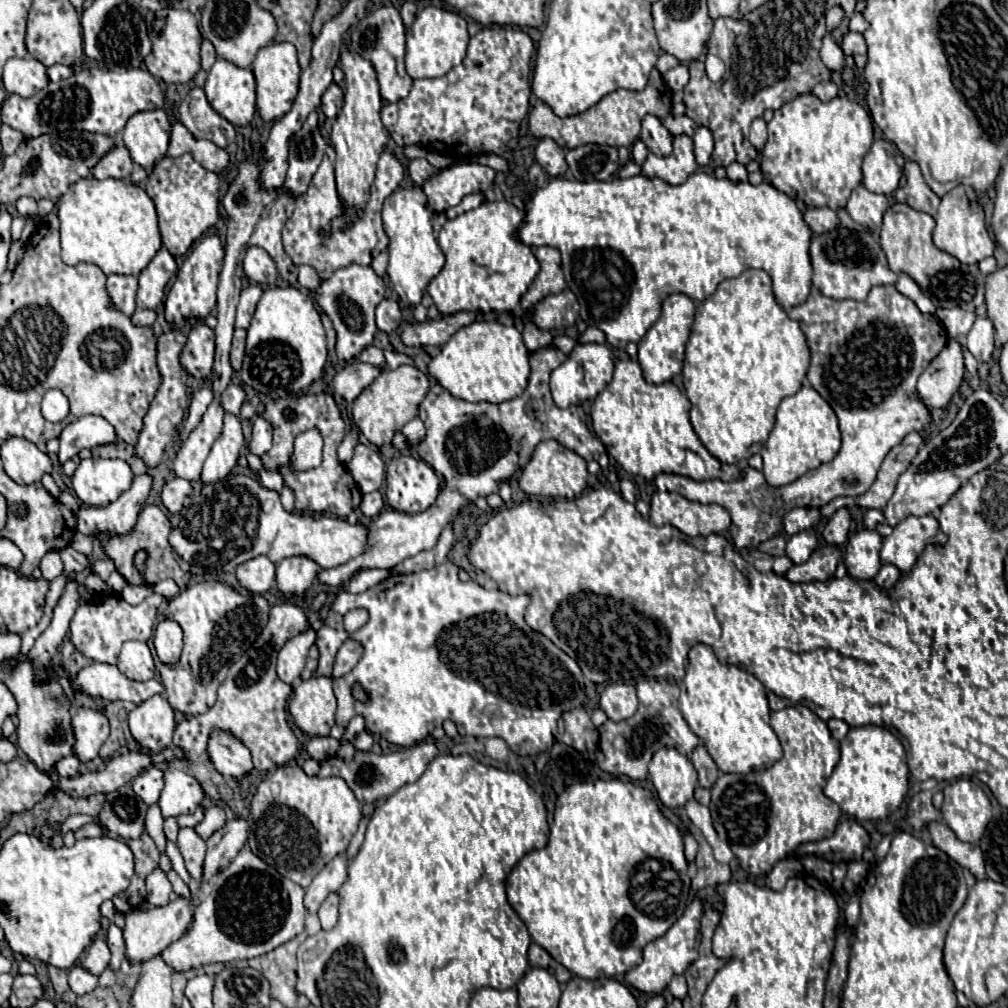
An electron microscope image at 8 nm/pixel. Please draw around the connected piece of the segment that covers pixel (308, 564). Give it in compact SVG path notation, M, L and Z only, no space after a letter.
M292 556L284 558L280 564L276 564L276 586L282 594L302 594L316 578L320 566L304 556Z

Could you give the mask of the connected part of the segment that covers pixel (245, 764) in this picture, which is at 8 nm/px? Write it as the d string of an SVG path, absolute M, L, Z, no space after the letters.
M214 728L208 736L208 754L222 776L244 776L252 770L250 750L230 732Z

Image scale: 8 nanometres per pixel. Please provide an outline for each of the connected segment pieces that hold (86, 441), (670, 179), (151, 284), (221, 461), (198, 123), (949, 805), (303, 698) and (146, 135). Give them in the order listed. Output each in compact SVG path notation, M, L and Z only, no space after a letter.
M84 416L84 418L68 424L62 430L58 440L60 440L60 452L58 452L60 464L64 464L80 450L84 450L84 448L92 450L94 446L112 444L118 440L118 436L108 420L104 420L100 416Z
M676 136L676 148L670 156L648 154L648 160L642 164L642 174L648 178L662 178L668 184L684 184L690 174L698 168L694 158L694 142L690 136Z
M162 248L148 264L148 268L142 270L140 274L136 306L142 310L156 310L156 306L162 304L164 288L174 272L176 272L176 260L166 248Z
M225 414L222 434L214 442L210 454L204 462L202 482L212 484L218 480L224 480L236 466L242 444L244 444L244 436L242 436L240 419L232 414Z
M202 88L188 92L178 108L178 116L194 138L210 140L216 146L230 146L236 140L236 128L208 104Z
M956 780L954 784L948 784L944 788L944 802L940 810L956 838L970 844L978 844L992 818L988 796L972 780Z
M312 676L294 686L288 712L298 730L308 736L328 736L334 726L336 698L330 678Z
M166 110L136 112L126 122L122 138L136 164L144 168L154 166L164 158L170 140L170 120Z

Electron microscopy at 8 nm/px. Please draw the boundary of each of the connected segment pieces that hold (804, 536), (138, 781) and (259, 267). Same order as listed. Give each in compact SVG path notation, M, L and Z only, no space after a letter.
M802 530L802 532L788 538L786 556L794 564L802 564L802 562L806 562L810 558L814 548L816 548L816 532L814 530Z
M152 766L144 772L140 772L132 782L130 782L132 790L148 804L148 806L154 806L160 798L160 790L164 786L164 780L162 780L162 770L158 766Z
M258 246L248 248L244 258L244 272L252 282L264 284L264 286L276 286L280 278L276 262L268 256L264 248L258 248Z

